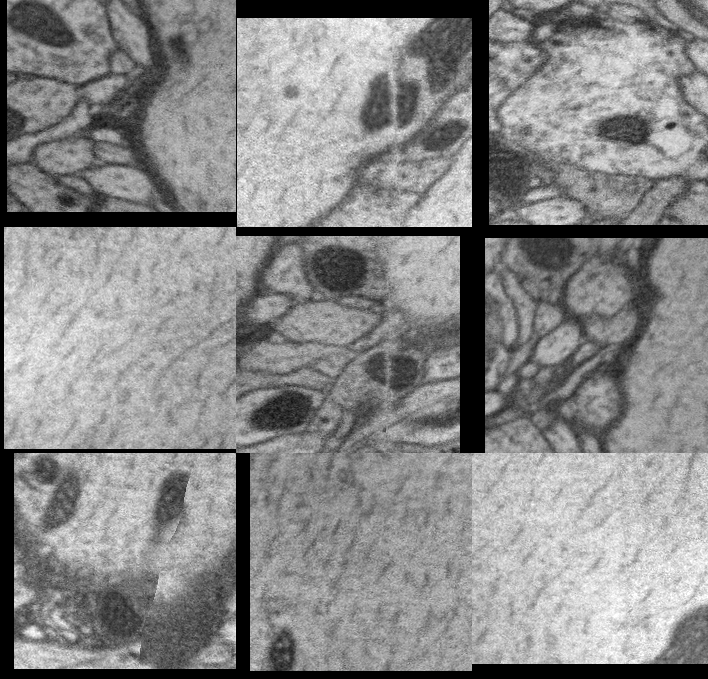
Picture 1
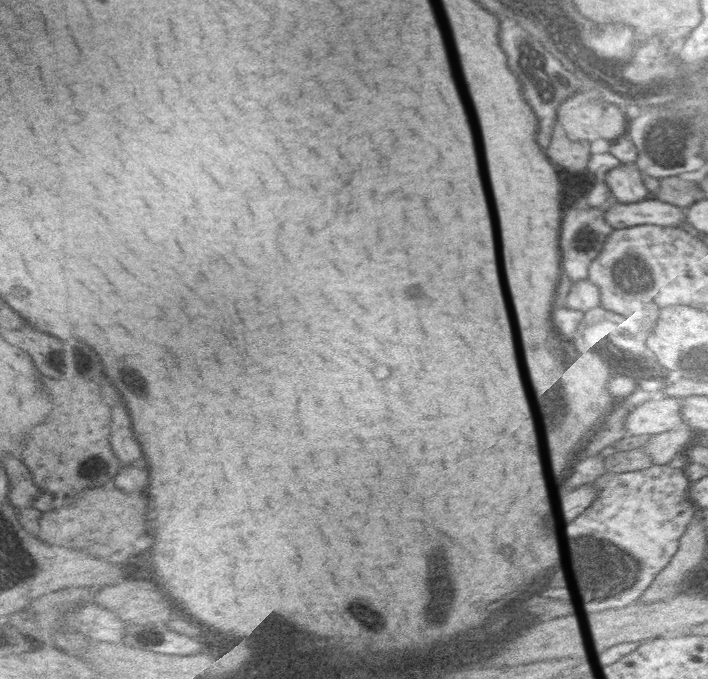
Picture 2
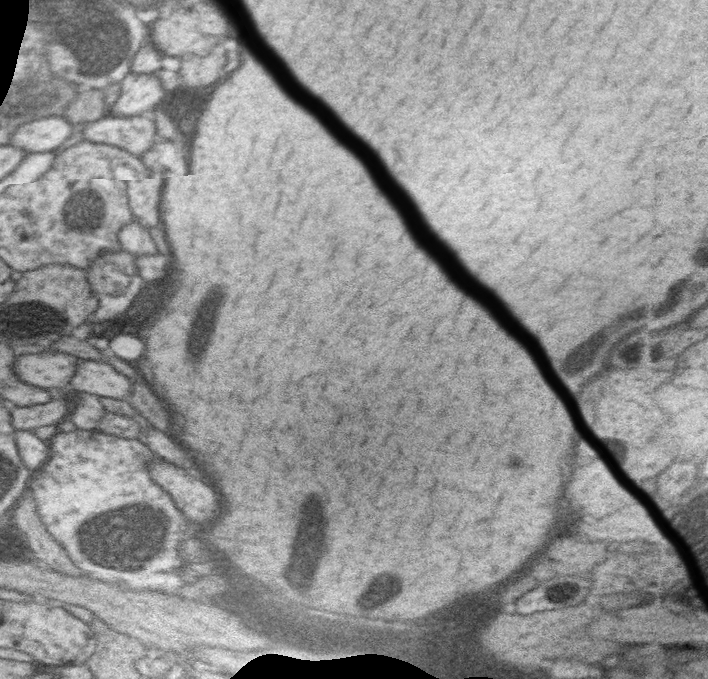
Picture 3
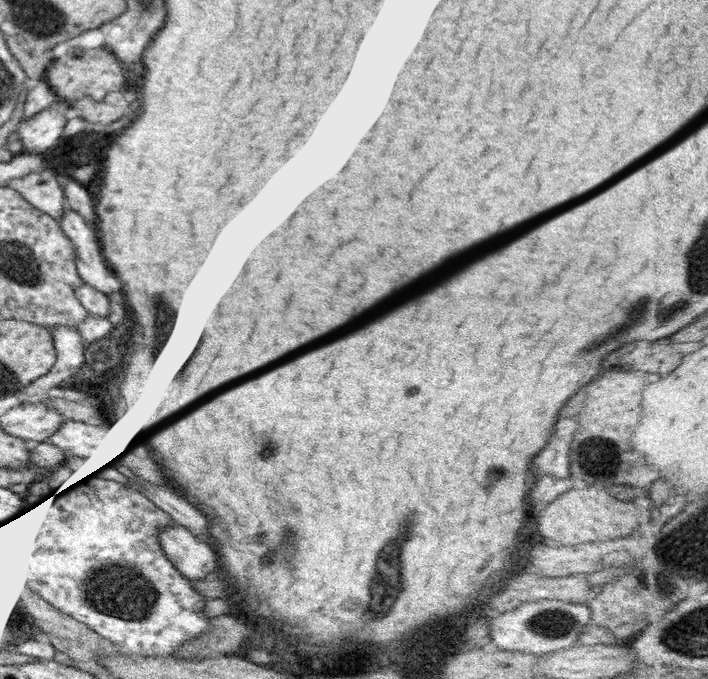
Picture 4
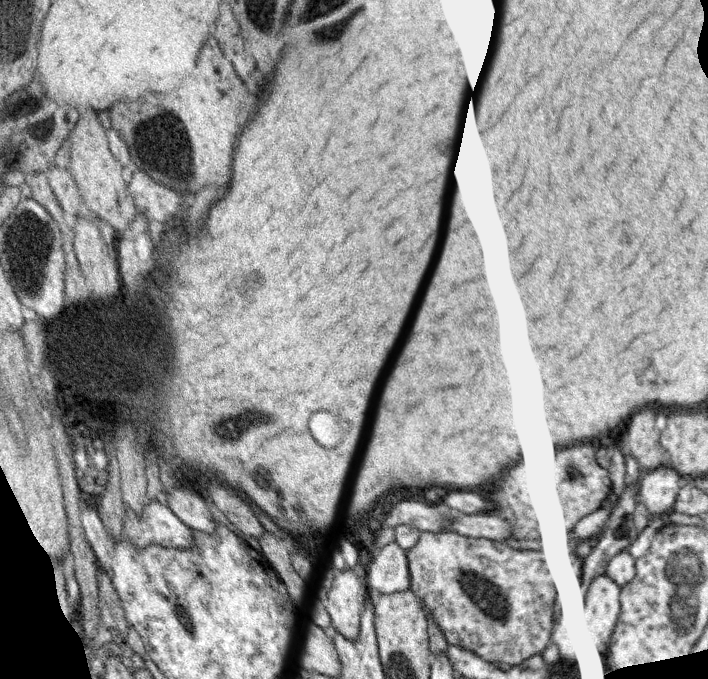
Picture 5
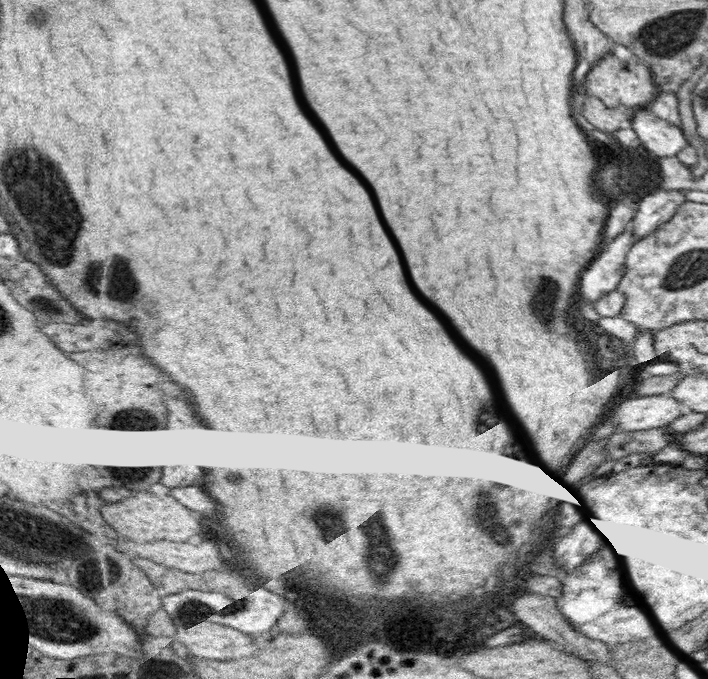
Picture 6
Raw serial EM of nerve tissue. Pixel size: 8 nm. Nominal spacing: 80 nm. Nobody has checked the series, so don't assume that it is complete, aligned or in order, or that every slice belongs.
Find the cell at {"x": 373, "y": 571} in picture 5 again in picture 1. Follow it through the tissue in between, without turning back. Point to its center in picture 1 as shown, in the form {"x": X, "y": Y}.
{"x": 97, "y": 93}

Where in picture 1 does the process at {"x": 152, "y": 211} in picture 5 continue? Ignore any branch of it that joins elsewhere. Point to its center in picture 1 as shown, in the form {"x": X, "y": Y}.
{"x": 283, "y": 275}

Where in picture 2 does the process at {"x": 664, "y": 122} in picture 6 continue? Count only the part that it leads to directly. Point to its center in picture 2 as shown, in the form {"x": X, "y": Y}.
{"x": 627, "y": 183}

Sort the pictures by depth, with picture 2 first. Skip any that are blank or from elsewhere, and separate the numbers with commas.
2, 3, 4, 6, 1, 5

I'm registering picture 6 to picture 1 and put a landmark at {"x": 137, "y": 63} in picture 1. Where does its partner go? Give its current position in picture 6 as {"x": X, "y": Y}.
{"x": 593, "y": 308}

